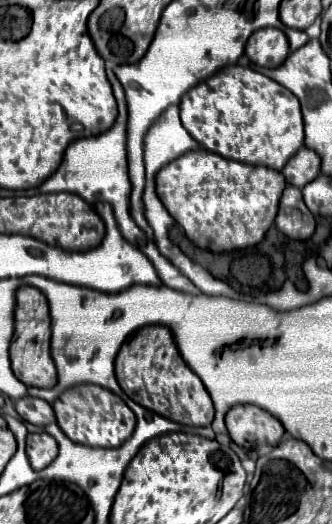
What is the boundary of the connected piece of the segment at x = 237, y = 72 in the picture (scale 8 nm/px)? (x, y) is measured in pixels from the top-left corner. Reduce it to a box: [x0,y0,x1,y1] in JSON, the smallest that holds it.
[180,64,304,170]

